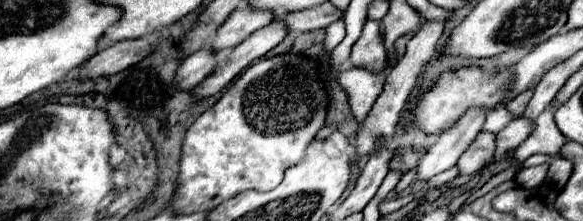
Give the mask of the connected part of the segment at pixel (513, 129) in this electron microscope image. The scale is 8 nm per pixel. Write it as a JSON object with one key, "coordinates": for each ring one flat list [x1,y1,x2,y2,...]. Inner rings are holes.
{"coordinates":[[523,117,511,121,503,131,497,133,497,151,493,155,493,161,503,159,509,149,517,149,519,143,523,143,529,135,531,135,531,121]]}

